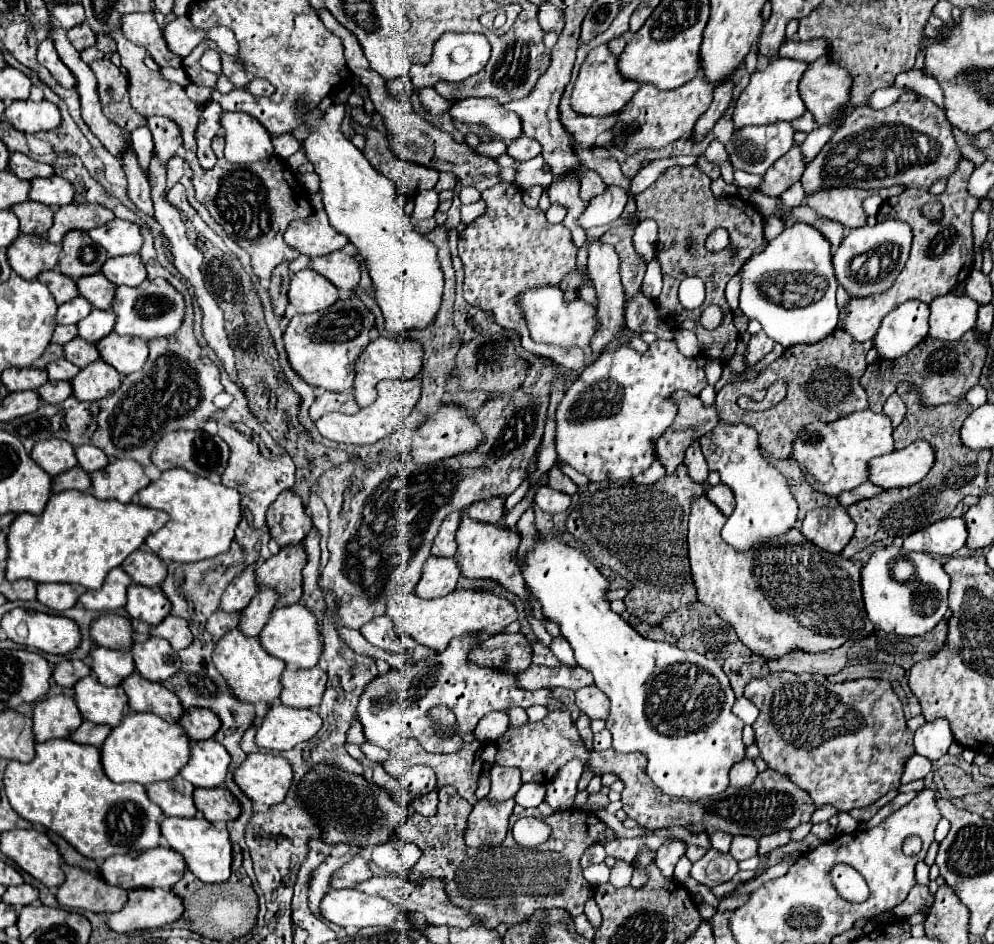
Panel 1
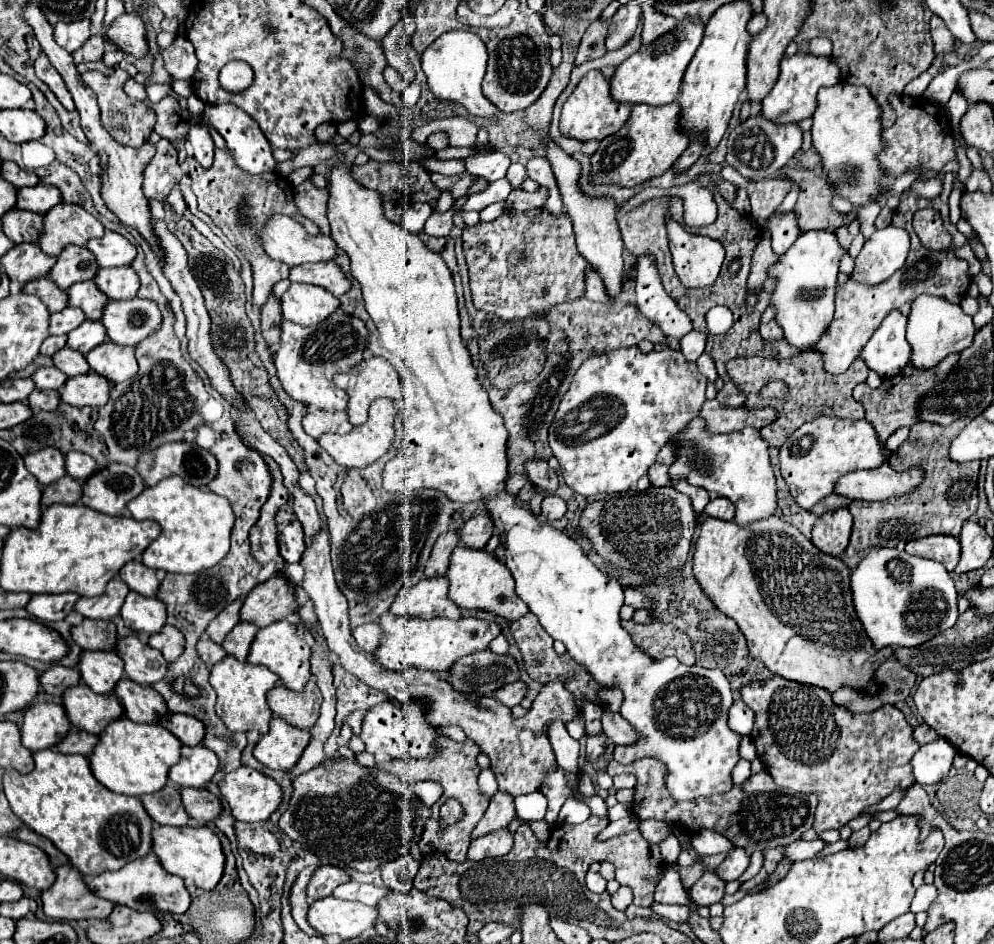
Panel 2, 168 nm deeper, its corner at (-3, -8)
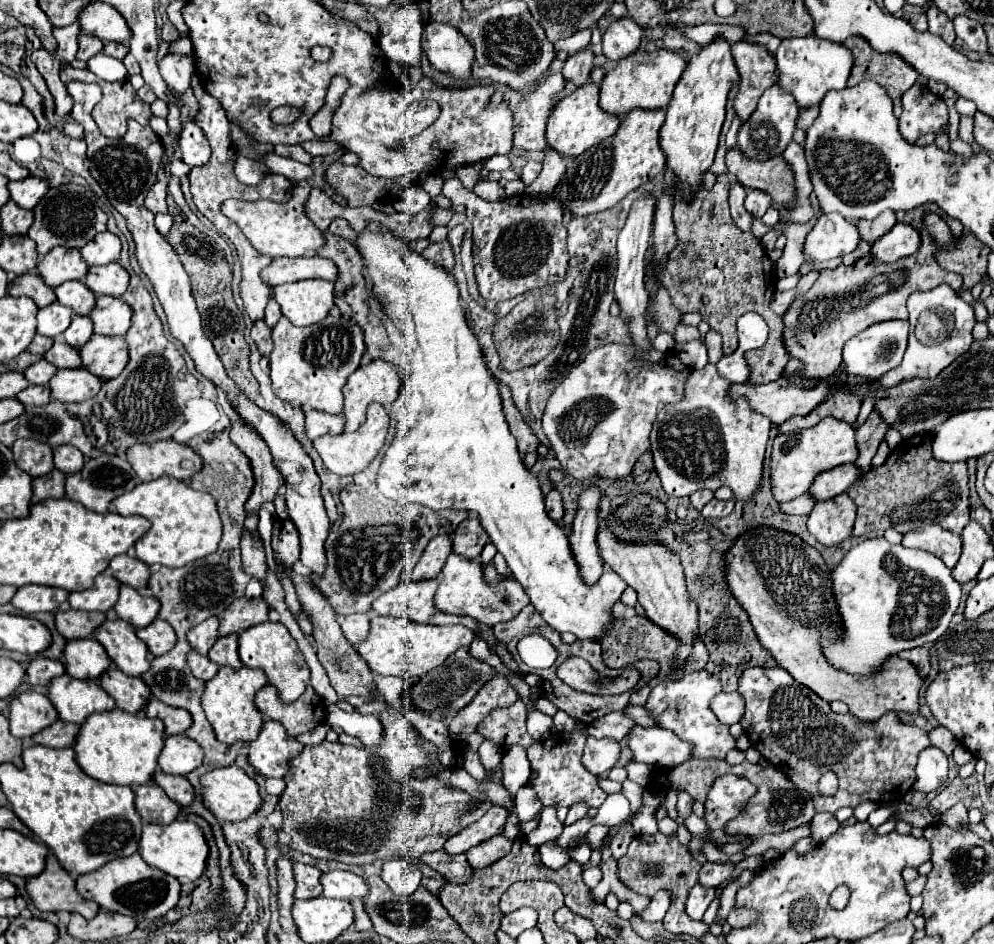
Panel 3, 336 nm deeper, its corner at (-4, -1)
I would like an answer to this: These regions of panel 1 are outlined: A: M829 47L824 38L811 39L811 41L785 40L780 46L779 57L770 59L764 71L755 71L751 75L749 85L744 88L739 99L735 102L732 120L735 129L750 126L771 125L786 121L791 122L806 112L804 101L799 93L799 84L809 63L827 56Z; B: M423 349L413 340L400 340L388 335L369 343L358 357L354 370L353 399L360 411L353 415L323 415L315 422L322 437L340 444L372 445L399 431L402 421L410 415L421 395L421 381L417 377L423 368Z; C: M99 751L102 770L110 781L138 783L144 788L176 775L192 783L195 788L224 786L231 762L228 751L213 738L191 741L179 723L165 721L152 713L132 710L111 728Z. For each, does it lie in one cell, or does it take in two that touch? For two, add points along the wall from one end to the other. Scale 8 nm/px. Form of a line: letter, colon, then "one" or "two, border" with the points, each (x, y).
A: two, border (779, 57), (801, 59), (808, 64)
B: two, border (417, 377), (404, 380), (382, 379), (375, 386), (374, 400), (361, 408)
C: two, border (191, 741), (189, 743), (188, 760), (180, 768), (179, 774)

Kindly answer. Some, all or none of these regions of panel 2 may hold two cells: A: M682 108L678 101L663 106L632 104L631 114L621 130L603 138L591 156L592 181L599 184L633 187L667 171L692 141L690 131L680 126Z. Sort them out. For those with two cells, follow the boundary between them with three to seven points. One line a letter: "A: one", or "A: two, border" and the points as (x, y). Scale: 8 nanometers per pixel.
A: one

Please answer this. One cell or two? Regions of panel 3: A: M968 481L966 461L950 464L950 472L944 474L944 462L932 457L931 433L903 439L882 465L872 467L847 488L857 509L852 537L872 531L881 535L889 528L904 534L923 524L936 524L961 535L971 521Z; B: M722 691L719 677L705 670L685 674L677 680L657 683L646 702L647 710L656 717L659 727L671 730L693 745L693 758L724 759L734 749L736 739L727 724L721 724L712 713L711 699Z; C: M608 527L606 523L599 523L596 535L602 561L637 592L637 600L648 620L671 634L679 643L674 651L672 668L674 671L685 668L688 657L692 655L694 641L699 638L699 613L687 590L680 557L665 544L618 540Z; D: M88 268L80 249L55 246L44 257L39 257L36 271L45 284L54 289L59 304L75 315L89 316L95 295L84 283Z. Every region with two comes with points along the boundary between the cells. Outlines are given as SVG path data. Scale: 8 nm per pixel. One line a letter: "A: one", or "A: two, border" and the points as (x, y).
A: one
B: one
C: one
D: two, border (83, 282), (68, 280), (52, 288)

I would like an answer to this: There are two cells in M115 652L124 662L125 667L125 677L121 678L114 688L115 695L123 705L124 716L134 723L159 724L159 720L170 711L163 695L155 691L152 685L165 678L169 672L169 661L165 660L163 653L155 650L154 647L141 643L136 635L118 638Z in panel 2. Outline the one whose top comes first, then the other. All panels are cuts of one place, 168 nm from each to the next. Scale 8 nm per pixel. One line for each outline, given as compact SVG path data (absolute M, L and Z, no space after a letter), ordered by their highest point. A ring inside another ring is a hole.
M136 635L118 638L115 652L124 662L125 677L139 683L139 685L154 685L157 681L165 678L169 672L169 661L163 658L163 653L150 647L149 644L141 643Z
M124 677L117 682L114 692L123 705L124 716L134 723L156 725L170 713L163 695L151 685L139 685Z

